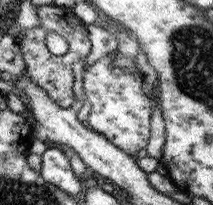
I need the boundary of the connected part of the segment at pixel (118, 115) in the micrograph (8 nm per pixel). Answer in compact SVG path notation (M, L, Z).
M116 49L107 56L87 66L82 76L85 102L90 104L85 125L106 137L130 156L146 148L151 137L152 102L144 93L144 74L138 70L132 58Z

